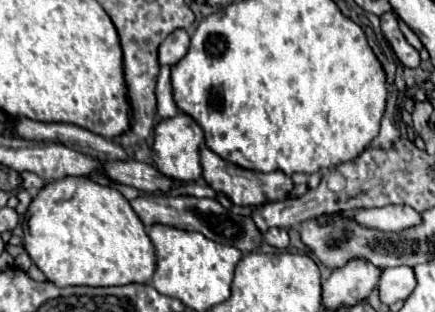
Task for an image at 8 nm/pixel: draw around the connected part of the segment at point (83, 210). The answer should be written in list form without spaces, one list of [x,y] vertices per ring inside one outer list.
[[[63,177],[59,181],[51,181],[47,185],[43,185],[37,195],[33,197],[29,209],[27,209],[27,223],[23,227],[23,245],[29,253],[29,257],[33,259],[33,263],[47,275],[49,281],[53,281],[59,287],[67,287],[67,285],[89,285],[89,287],[109,287],[109,285],[127,285],[127,283],[149,283],[153,273],[155,273],[155,249],[153,243],[145,231],[145,225],[141,223],[141,219],[137,217],[137,213],[133,211],[133,207],[129,205],[129,201],[113,187],[107,185],[99,185],[87,177]]]

